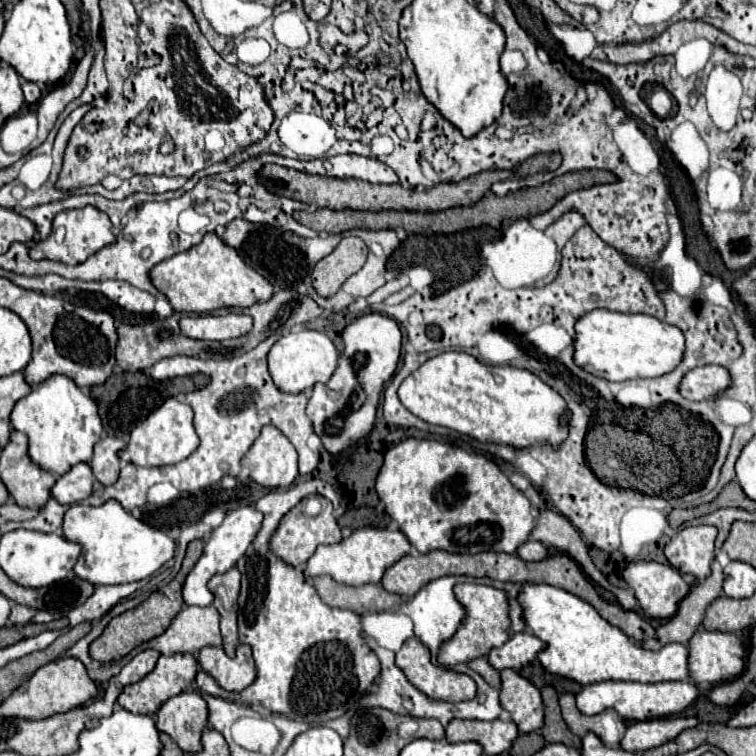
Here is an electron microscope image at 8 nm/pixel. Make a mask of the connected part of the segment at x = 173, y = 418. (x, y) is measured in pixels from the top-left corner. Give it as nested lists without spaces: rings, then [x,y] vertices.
[[[170,397],[130,432],[130,442],[120,456],[122,456],[122,460],[132,462],[136,466],[178,464],[178,462],[186,460],[198,448],[198,444],[200,444],[200,440],[192,426],[192,408],[188,404],[184,404],[182,400]]]

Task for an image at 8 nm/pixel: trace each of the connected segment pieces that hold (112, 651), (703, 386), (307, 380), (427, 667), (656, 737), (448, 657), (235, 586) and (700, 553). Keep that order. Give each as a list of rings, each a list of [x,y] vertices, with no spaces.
[[[202,540],[190,542],[190,544],[188,544],[186,558],[184,558],[184,562],[182,562],[182,568],[180,568],[178,576],[176,576],[170,584],[166,584],[164,588],[156,590],[156,592],[154,592],[148,600],[144,600],[144,604],[140,604],[138,608],[128,610],[128,612],[116,616],[116,618],[112,618],[112,622],[106,626],[106,630],[102,632],[102,636],[96,638],[96,640],[90,644],[90,656],[92,656],[94,660],[100,660],[100,662],[112,662],[112,660],[118,662],[118,660],[122,660],[128,652],[132,652],[138,644],[148,642],[148,640],[160,636],[160,634],[170,626],[170,622],[176,618],[176,614],[178,614],[178,612],[182,610],[182,606],[184,606],[184,602],[182,602],[182,584],[184,584],[188,572],[194,568],[196,560],[202,556],[202,548],[204,548]]]
[[[702,366],[690,370],[684,376],[680,384],[680,394],[688,400],[712,400],[730,384],[730,372],[724,366]]]
[[[296,328],[284,334],[268,352],[268,370],[274,384],[288,394],[298,394],[304,390],[312,390],[316,382],[326,384],[334,370],[338,368],[338,350],[330,336],[316,330]]]
[[[410,638],[410,640],[404,642],[404,646],[396,652],[396,664],[406,674],[406,678],[420,692],[424,692],[428,698],[448,700],[448,702],[462,702],[462,700],[472,700],[476,696],[476,682],[466,674],[458,674],[458,672],[452,672],[452,670],[446,670],[442,666],[432,664],[428,646],[422,644],[418,638]]]
[[[658,718],[658,720],[644,720],[628,724],[628,730],[620,742],[624,750],[630,752],[644,752],[656,746],[674,740],[682,730],[694,728],[698,724],[696,718]]]
[[[475,582],[461,583],[456,586],[456,598],[468,608],[468,620],[458,628],[456,636],[440,648],[438,662],[442,666],[456,666],[460,662],[470,662],[474,658],[486,656],[492,648],[498,648],[510,638],[510,604],[504,590],[492,588],[492,586],[478,584]]]
[[[232,568],[224,574],[216,574],[208,582],[210,592],[214,594],[214,608],[220,612],[220,630],[224,638],[224,650],[228,656],[236,656],[238,646],[238,624],[236,624],[236,612],[238,612],[238,596],[240,596],[240,572],[238,568]]]
[[[686,526],[670,540],[664,554],[676,570],[694,574],[696,578],[708,578],[716,536],[718,530],[714,526]]]

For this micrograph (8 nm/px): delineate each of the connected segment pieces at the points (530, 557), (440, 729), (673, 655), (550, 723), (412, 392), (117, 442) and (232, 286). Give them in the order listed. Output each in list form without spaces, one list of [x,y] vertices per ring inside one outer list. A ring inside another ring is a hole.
[[[528,540],[518,548],[518,556],[522,560],[526,560],[526,562],[538,562],[538,560],[542,560],[546,556],[546,548],[538,540]]]
[[[420,720],[420,728],[412,738],[428,738],[428,740],[442,740],[446,736],[444,726],[438,720]]]
[[[522,584],[520,604],[528,628],[546,642],[546,650],[538,654],[540,664],[558,676],[572,678],[582,686],[606,682],[606,680],[628,680],[628,682],[666,682],[666,680],[690,680],[688,670],[688,648],[684,644],[666,644],[658,652],[642,648],[638,642],[628,638],[620,628],[604,620],[596,608],[582,598],[548,584]]]
[[[544,686],[542,688],[542,696],[544,696],[544,706],[546,706],[546,720],[542,726],[542,734],[546,738],[546,742],[562,742],[566,746],[574,746],[574,748],[582,748],[582,740],[570,732],[570,728],[564,724],[564,718],[560,714],[560,706],[558,706],[558,692],[552,686]]]
[[[442,352],[432,360],[426,360],[416,372],[412,372],[412,376],[400,384],[398,396],[414,416],[428,424],[446,426],[478,442],[506,444],[516,450],[532,446],[550,446],[558,450],[570,432],[570,412],[566,408],[566,400],[536,374],[514,366],[488,366],[466,352]]]
[[[114,436],[102,438],[94,446],[94,456],[90,460],[90,468],[92,468],[92,472],[100,484],[108,486],[108,484],[114,484],[118,480],[118,472],[120,472],[118,452],[124,446],[126,446],[126,442],[120,438],[114,438]]]
[[[208,234],[196,248],[156,264],[150,276],[154,286],[170,300],[176,312],[202,314],[216,308],[248,308],[256,302],[268,302],[274,294],[272,284],[248,266],[238,252],[228,248],[228,244],[224,244],[216,234]]]

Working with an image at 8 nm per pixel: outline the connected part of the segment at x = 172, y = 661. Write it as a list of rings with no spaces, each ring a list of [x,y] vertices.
[[[180,654],[180,656],[160,656],[156,668],[144,676],[144,680],[130,684],[128,688],[124,688],[124,692],[118,698],[118,704],[122,708],[126,708],[132,714],[148,714],[154,716],[158,712],[158,708],[172,696],[182,694],[186,688],[190,688],[190,684],[194,682],[198,674],[198,660],[194,654]]]

